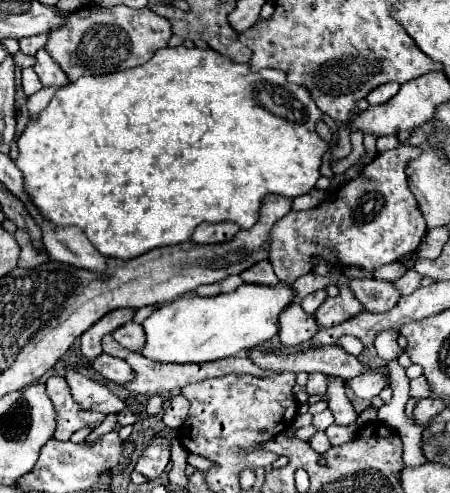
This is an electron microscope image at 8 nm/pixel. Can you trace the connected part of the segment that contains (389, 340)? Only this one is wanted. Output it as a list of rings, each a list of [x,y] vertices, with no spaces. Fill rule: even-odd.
[[[382,331],[382,333],[376,337],[376,341],[374,341],[374,347],[376,347],[378,355],[380,355],[386,363],[392,361],[392,359],[398,359],[398,357],[402,355],[402,349],[400,349],[400,345],[396,343],[396,337],[398,337],[396,331]]]

